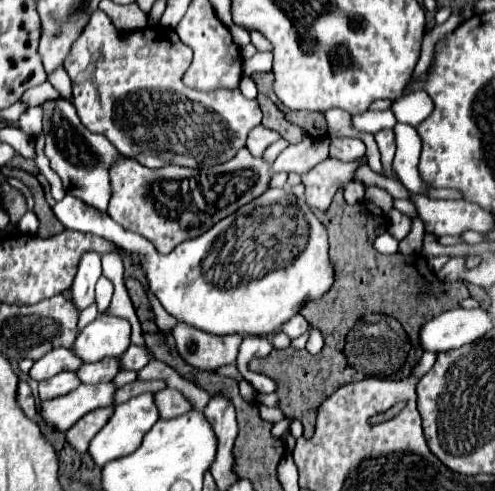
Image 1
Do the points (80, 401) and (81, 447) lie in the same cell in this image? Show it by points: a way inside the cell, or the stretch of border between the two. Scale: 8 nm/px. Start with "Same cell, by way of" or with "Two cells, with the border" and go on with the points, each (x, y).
Two cells, with the border (64, 433), (83, 418), (85, 414), (102, 407), (112, 406)

